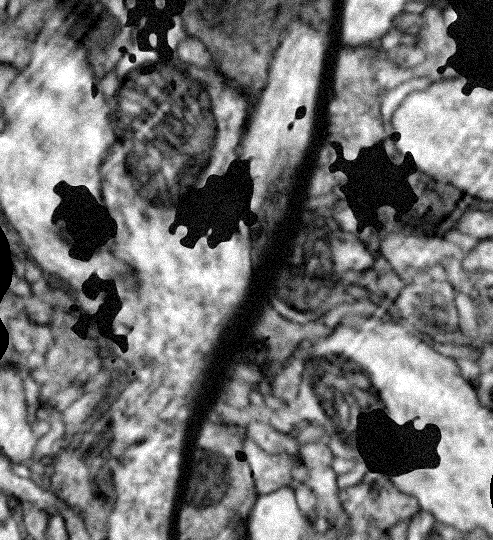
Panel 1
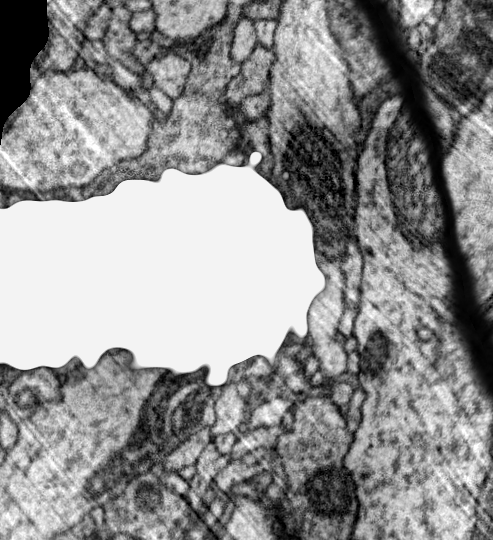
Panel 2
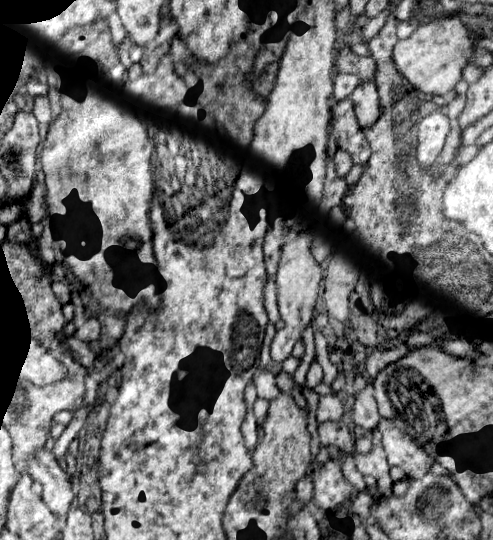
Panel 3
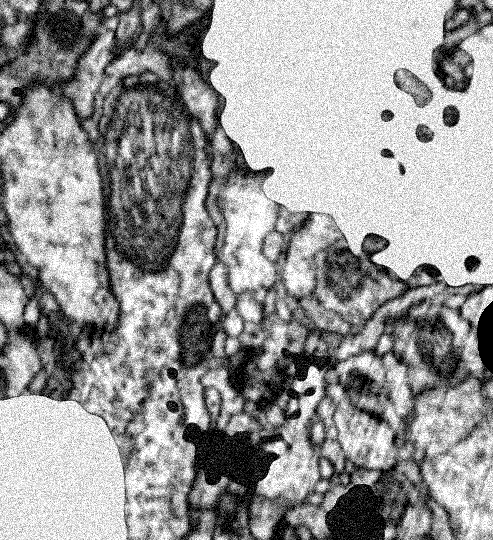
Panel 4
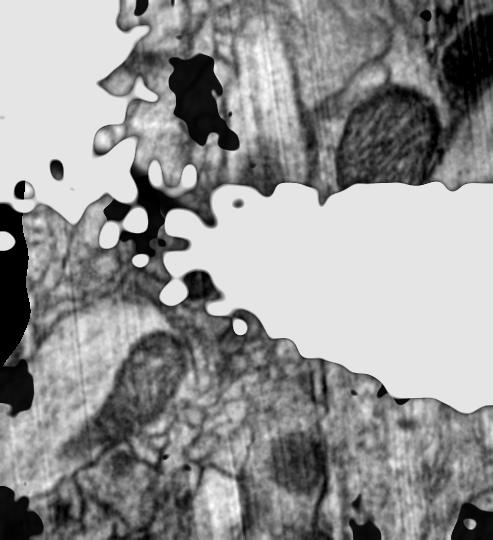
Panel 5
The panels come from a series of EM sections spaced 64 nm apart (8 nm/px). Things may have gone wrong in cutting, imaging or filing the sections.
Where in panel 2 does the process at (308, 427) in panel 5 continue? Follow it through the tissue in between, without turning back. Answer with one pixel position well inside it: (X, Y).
(318, 510)

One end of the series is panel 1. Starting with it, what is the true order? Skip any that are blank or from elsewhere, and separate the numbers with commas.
1, 5, 2, 3, 4

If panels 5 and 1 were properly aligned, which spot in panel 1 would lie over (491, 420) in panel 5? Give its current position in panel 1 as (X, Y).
(53, 430)

